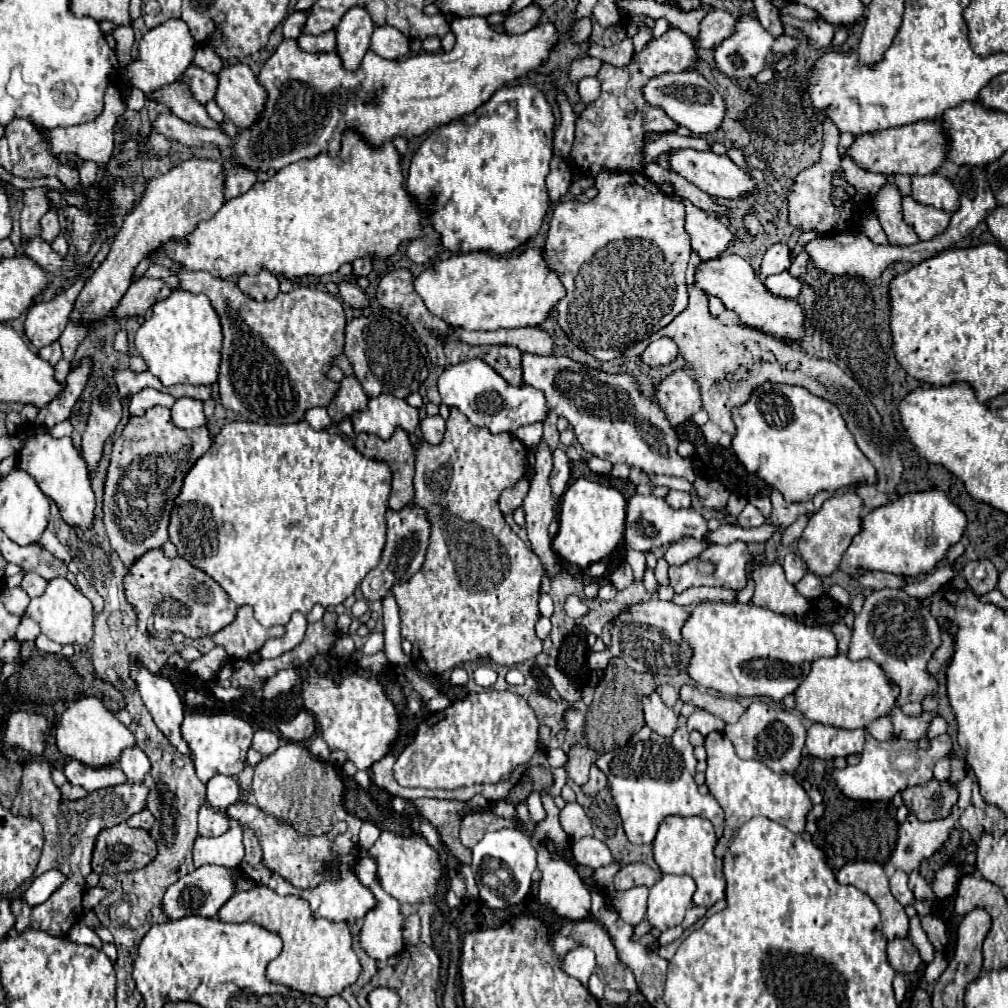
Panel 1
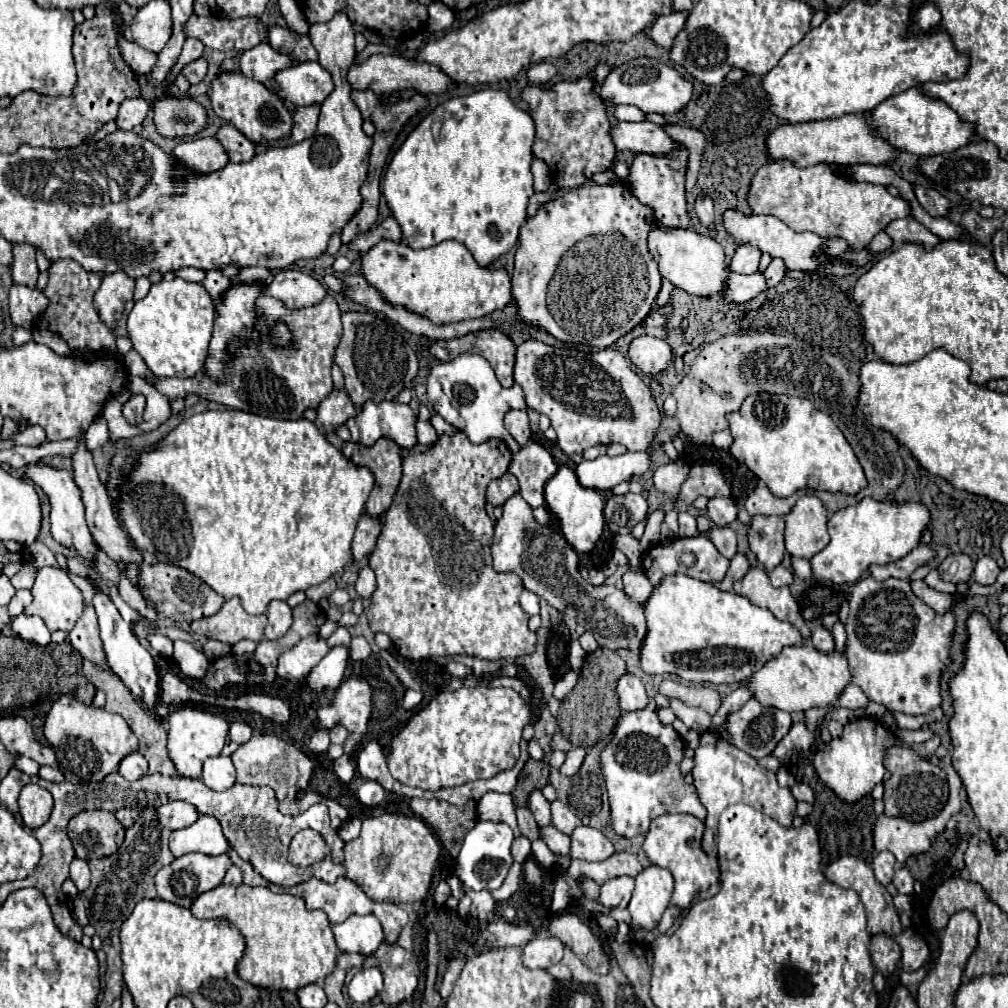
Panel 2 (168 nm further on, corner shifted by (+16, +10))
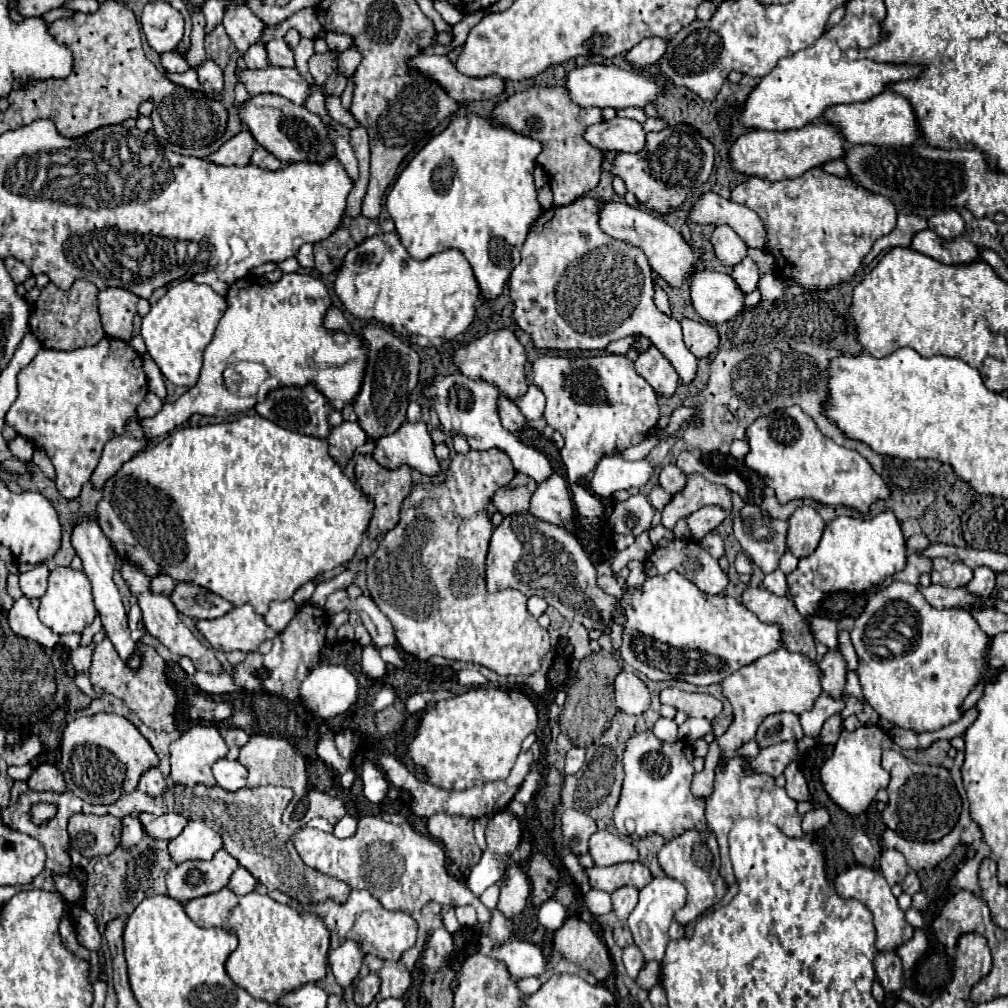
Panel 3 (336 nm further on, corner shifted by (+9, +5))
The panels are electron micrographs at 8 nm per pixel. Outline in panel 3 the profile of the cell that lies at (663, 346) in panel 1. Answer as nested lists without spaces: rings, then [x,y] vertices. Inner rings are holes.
[[[651,346],[647,352],[639,354],[635,360],[635,370],[639,376],[643,376],[653,390],[659,396],[673,396],[677,390],[677,372],[669,364],[669,360],[655,348]]]

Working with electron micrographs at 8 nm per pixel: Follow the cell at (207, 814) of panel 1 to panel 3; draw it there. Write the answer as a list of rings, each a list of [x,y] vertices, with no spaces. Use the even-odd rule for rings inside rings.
[[[139,814],[137,816],[139,822],[143,824],[143,830],[147,836],[159,840],[173,840],[181,834],[183,826],[187,824],[187,818],[179,816],[179,814],[163,814],[163,816],[153,816],[153,814]]]

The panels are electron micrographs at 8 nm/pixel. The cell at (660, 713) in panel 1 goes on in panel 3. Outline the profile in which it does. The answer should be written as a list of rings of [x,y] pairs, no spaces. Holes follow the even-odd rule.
[[[621,670],[615,678],[615,704],[625,714],[643,714],[649,708],[649,690],[633,672]]]

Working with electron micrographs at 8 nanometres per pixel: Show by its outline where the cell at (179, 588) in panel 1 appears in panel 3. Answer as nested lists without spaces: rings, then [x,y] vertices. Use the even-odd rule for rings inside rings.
[[[179,582],[175,586],[175,592],[171,594],[171,602],[181,614],[191,616],[195,620],[219,618],[233,608],[233,604],[227,602],[225,598],[187,582]]]

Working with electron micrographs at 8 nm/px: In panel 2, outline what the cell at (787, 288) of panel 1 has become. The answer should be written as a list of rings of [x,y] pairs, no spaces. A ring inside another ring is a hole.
[[[756,271],[752,275],[730,273],[728,275],[728,287],[722,293],[722,299],[726,303],[748,303],[750,299],[764,293],[766,289],[768,289],[766,279],[764,279],[764,273],[760,273],[760,271]]]

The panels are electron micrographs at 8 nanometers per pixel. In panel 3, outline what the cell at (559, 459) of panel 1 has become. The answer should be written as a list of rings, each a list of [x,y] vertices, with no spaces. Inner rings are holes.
[[[555,472],[549,480],[541,482],[531,498],[529,512],[549,524],[563,526],[573,518],[573,502],[567,492],[565,480]]]

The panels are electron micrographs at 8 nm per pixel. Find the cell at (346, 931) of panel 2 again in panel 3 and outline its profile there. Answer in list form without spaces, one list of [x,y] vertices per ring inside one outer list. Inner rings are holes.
[[[353,940],[345,942],[343,946],[335,948],[329,952],[329,968],[337,980],[337,984],[345,990],[351,986],[351,982],[355,980],[355,976],[359,974],[361,968],[361,946]]]

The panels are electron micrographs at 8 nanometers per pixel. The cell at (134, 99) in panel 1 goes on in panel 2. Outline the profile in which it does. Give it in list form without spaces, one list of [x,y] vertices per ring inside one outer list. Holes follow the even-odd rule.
[[[140,97],[136,99],[126,99],[120,105],[120,113],[118,113],[118,127],[122,131],[132,131],[136,125],[140,125],[144,121],[144,117],[148,115],[148,103]]]

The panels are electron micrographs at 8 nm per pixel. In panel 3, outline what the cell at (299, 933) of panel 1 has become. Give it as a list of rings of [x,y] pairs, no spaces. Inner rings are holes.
[[[229,888],[187,900],[183,910],[199,928],[219,926],[235,932],[239,946],[227,958],[225,970],[237,986],[257,1000],[275,1004],[281,994],[325,978],[329,928],[313,914],[299,914],[293,908],[275,902],[271,896],[257,892],[237,896]]]

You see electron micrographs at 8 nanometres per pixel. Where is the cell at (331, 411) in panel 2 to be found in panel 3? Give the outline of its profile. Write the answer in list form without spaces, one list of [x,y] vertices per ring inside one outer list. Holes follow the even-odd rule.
[[[343,422],[341,426],[331,428],[331,436],[327,438],[329,454],[341,468],[345,468],[345,464],[353,458],[355,450],[363,446],[365,440],[367,434],[357,422]]]

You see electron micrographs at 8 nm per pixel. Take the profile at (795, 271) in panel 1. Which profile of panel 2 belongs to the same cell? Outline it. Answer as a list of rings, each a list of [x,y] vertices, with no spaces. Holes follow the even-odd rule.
[[[772,259],[772,263],[770,263],[768,269],[764,271],[764,275],[766,275],[768,287],[778,285],[778,283],[784,279],[784,275],[786,275],[786,265],[784,265],[784,261],[782,261],[782,259]]]

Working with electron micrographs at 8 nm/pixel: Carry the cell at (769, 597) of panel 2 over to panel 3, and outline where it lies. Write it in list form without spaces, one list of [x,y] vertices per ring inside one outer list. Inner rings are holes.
[[[747,588],[743,592],[743,606],[765,624],[781,626],[783,646],[789,652],[801,652],[815,660],[815,640],[811,630],[789,598],[775,596],[765,588]]]

